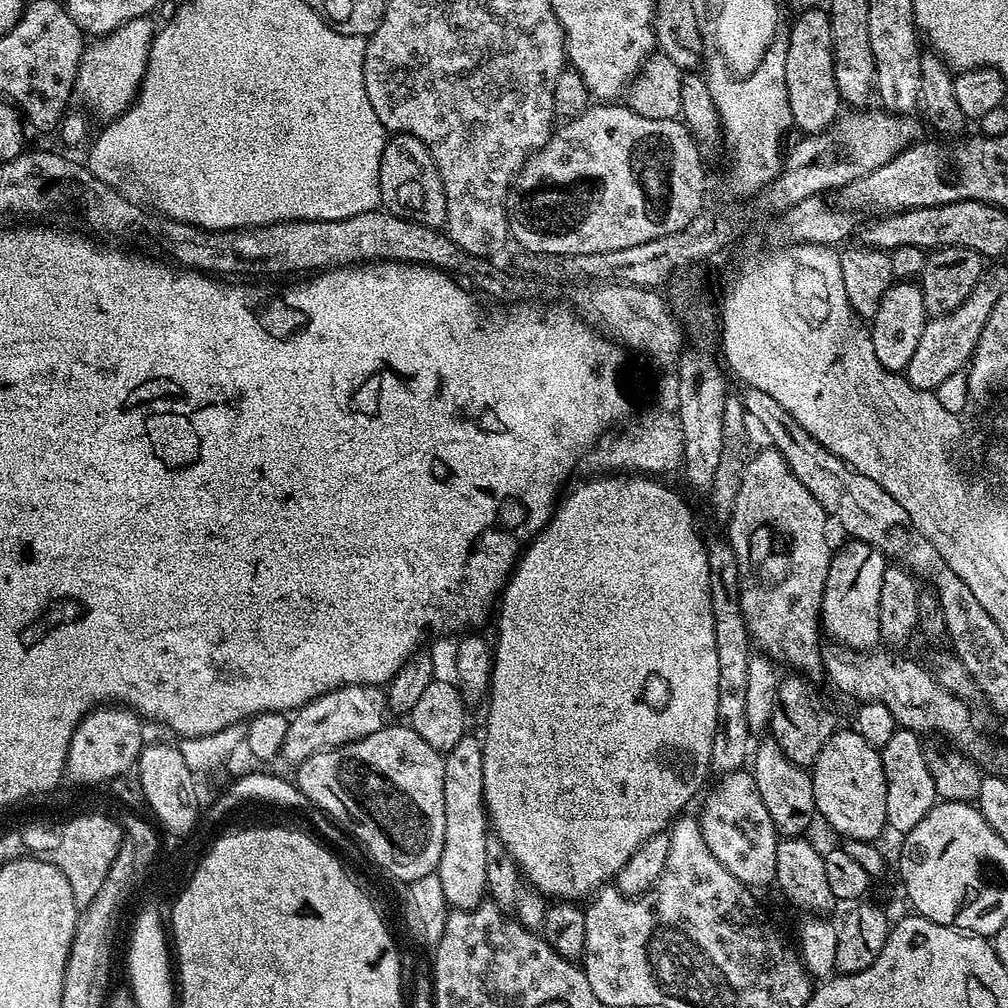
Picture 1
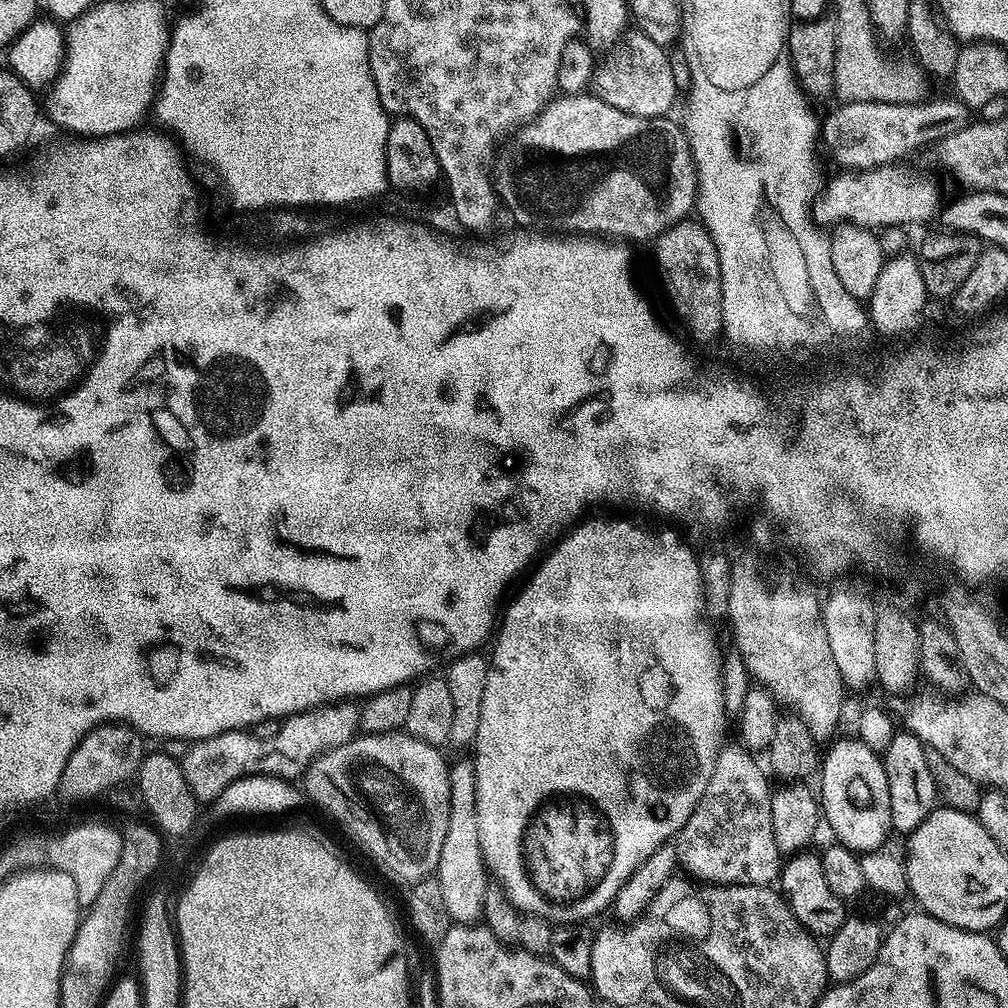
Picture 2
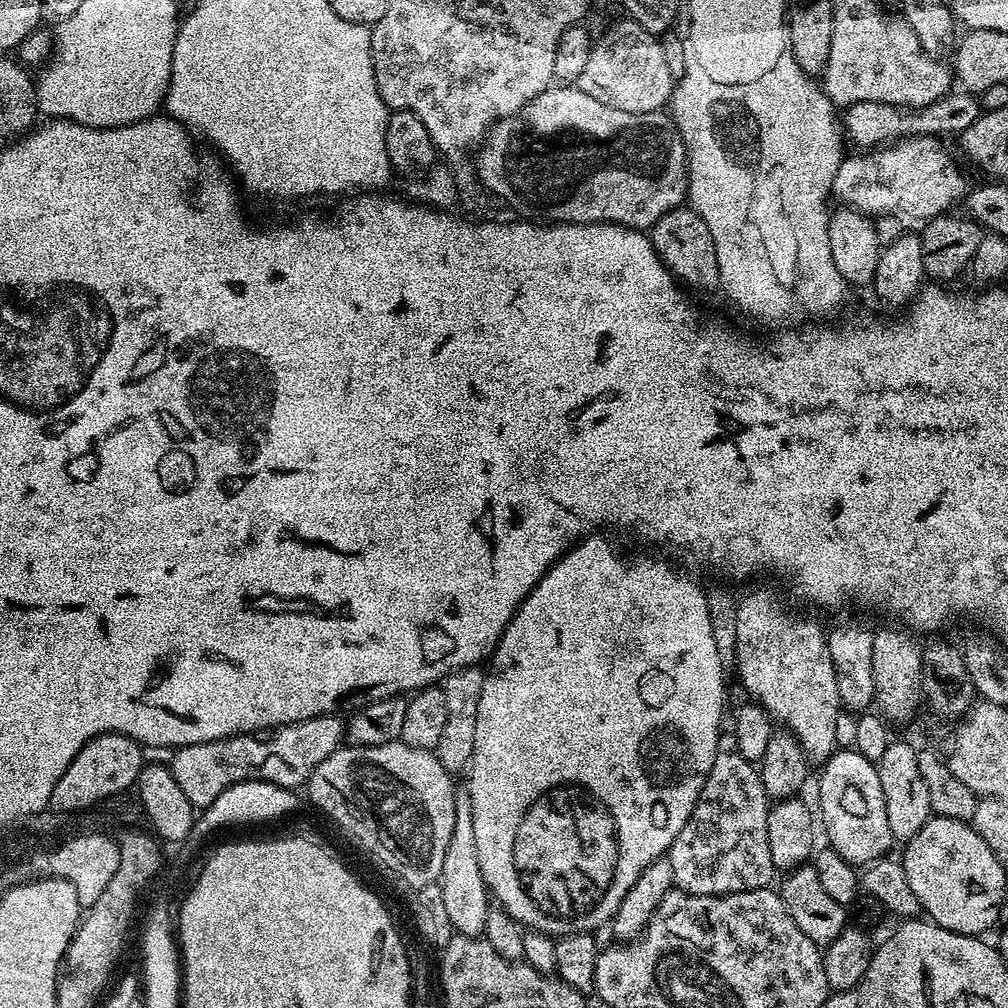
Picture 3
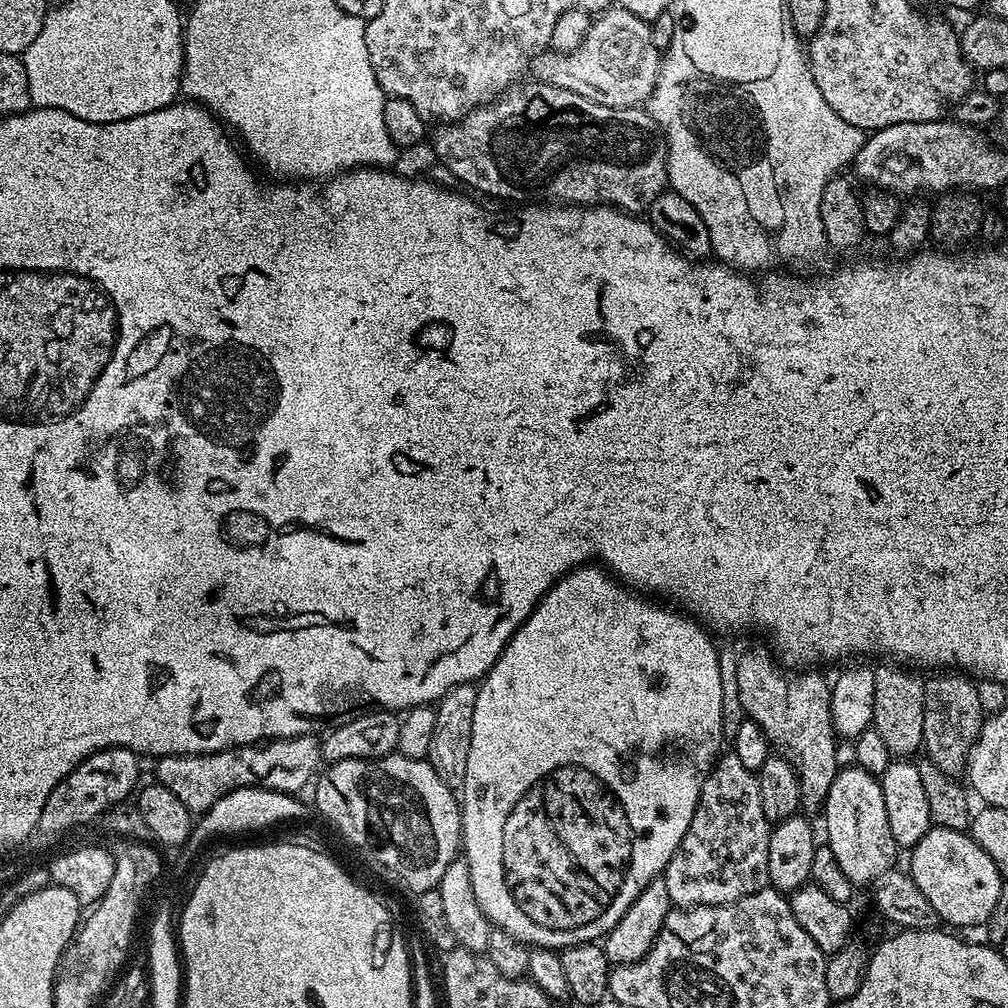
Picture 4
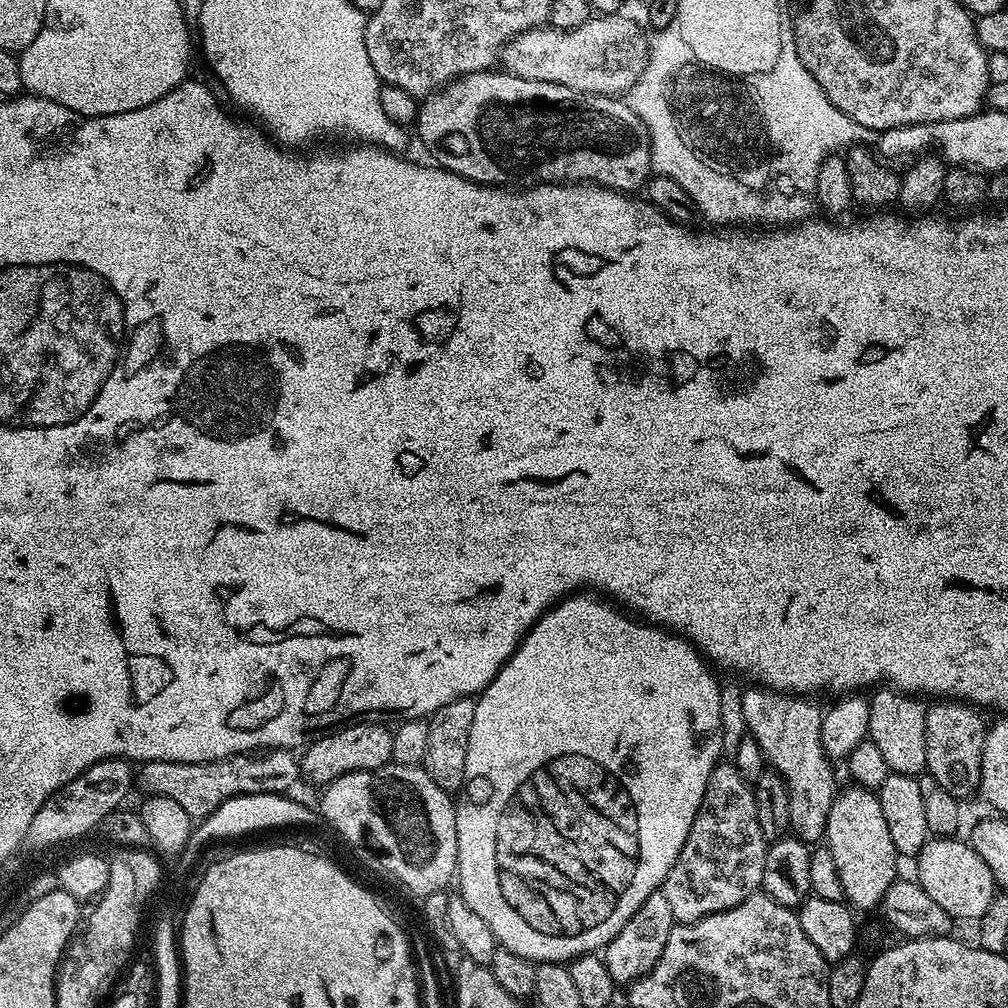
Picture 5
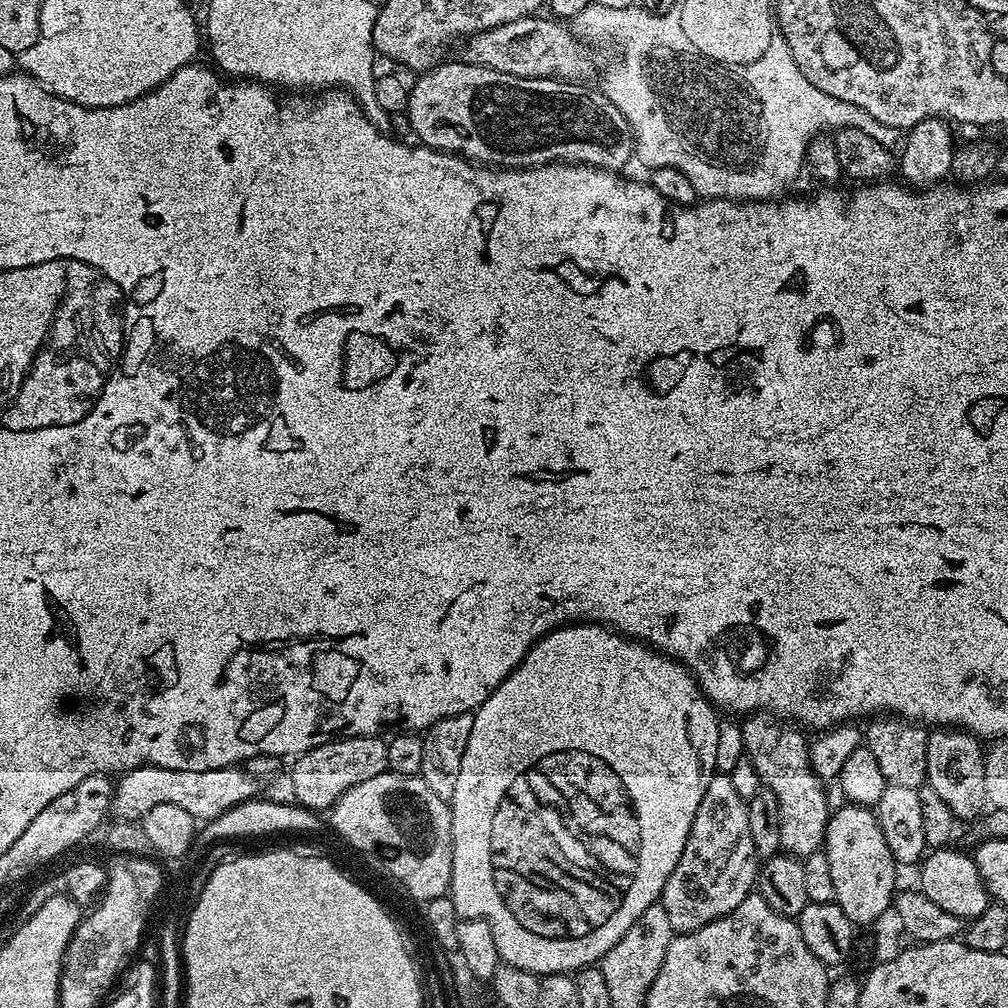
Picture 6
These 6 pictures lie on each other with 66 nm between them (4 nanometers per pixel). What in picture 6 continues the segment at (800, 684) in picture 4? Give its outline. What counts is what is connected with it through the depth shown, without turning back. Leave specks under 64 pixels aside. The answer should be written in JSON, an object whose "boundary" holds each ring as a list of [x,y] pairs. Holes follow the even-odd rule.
{"boundary":[[[752,714],[745,720],[748,721],[745,722],[744,729],[740,732],[741,738],[744,739],[742,752],[753,764],[761,785],[772,790],[774,798],[778,800],[778,826],[782,826],[781,849],[787,855],[797,858],[803,858],[821,851],[824,846],[824,835],[828,829],[830,807],[828,808],[828,796],[824,793],[825,781],[819,780],[810,766],[809,741],[804,740],[803,734],[805,735],[805,733],[799,727],[771,714]]]}

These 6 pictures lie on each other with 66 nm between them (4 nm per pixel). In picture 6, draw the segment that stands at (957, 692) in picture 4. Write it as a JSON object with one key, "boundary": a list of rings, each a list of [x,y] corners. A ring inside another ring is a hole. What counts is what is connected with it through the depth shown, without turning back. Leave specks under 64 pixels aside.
{"boundary":[[[944,726],[939,730],[928,732],[926,746],[927,787],[932,788],[941,796],[942,802],[950,806],[957,821],[972,822],[985,811],[988,804],[986,794],[986,766],[984,758],[986,748],[971,732],[953,730]],[[984,808],[984,809],[983,809]]]}

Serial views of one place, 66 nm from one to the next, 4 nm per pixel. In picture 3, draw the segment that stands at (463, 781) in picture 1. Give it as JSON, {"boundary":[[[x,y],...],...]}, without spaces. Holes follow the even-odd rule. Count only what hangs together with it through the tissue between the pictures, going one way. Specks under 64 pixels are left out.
{"boundary":[[[467,791],[456,793],[454,834],[450,834],[450,846],[446,846],[446,858],[442,858],[442,870],[438,883],[441,886],[443,904],[453,929],[462,936],[480,936],[486,926],[486,914],[490,907],[490,893],[484,885],[478,866],[478,846],[474,843],[474,814]]]}

